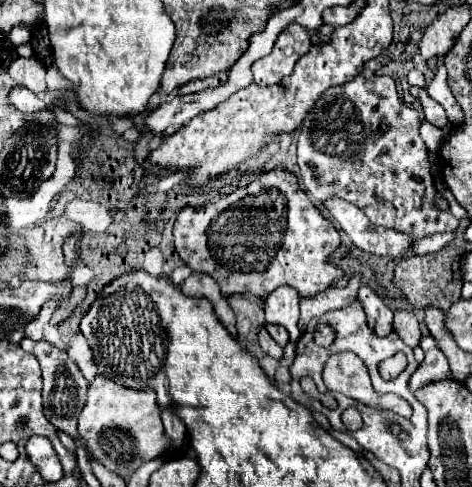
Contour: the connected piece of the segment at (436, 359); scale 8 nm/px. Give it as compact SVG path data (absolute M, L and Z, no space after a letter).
M424 335L420 341L420 347L426 357L424 357L424 363L410 377L410 391L412 393L430 381L448 379L448 359L442 353L442 349L438 347L436 339L432 335Z

